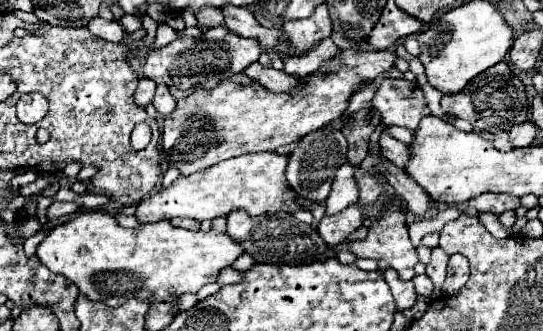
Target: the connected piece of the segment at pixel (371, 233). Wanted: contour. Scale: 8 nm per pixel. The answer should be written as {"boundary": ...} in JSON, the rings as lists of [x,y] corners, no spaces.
{"boundary":[[[396,198],[392,200],[378,222],[370,224],[368,228],[368,236],[364,240],[354,240],[354,242],[346,242],[342,244],[348,252],[356,254],[358,258],[376,258],[376,260],[384,260],[390,268],[394,268],[398,272],[398,276],[406,282],[406,280],[412,280],[414,276],[414,266],[418,262],[418,254],[408,238],[408,228],[406,228],[406,216],[404,216],[404,206],[402,202]]]}

